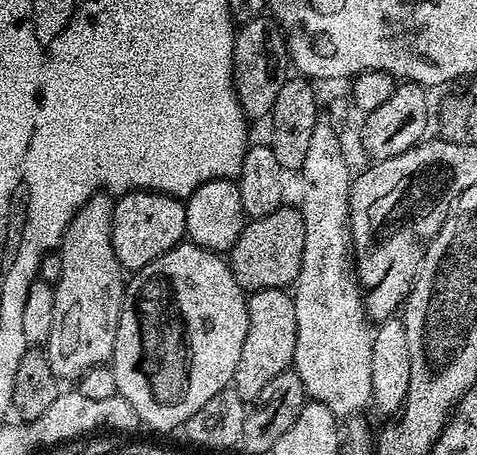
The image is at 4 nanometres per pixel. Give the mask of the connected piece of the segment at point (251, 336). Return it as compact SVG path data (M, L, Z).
M259 288L247 297L247 328L232 384L240 392L255 394L278 374L289 371L296 359L296 301L285 289Z

